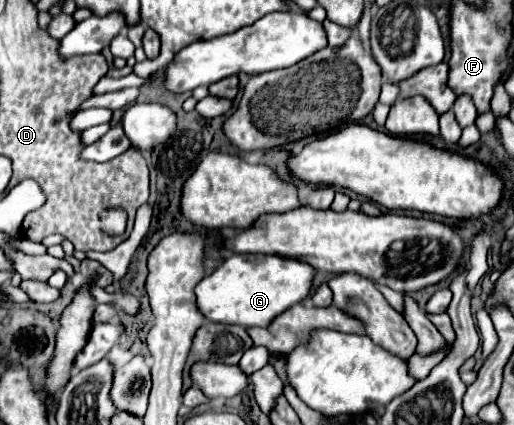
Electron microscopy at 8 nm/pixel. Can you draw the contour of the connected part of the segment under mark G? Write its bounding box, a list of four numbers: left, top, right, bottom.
[196,253,314,327]

